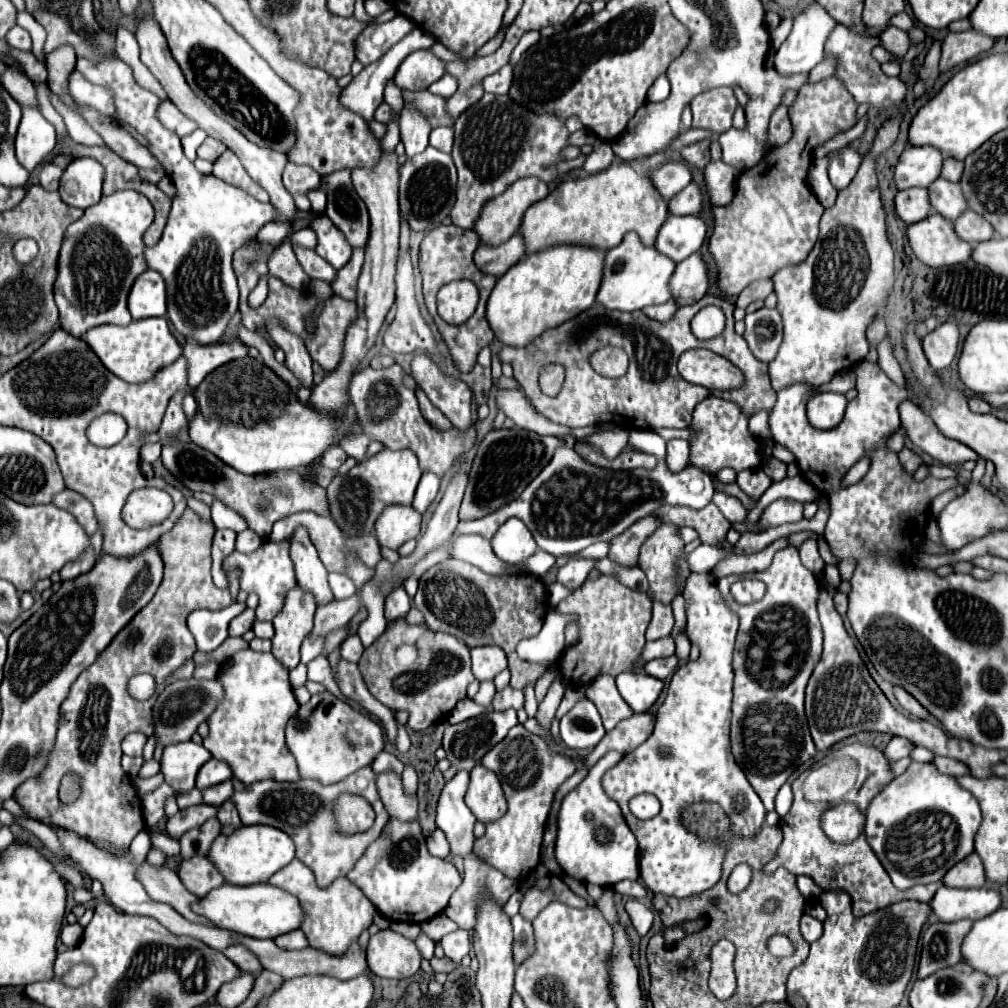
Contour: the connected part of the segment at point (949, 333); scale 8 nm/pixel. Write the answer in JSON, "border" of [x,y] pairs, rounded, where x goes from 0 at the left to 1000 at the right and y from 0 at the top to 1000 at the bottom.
{"border":[[[937,319],[927,329],[915,335],[917,351],[927,367],[940,365],[946,359],[950,351],[950,341],[952,341],[952,327],[948,319]]]}

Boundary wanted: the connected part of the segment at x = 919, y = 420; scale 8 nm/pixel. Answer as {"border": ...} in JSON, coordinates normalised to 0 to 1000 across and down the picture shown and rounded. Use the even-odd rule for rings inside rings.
{"border":[[[897,397],[893,401],[893,415],[895,425],[899,427],[905,440],[911,442],[921,452],[925,452],[927,456],[938,462],[956,460],[958,456],[970,456],[970,452],[960,442],[956,442],[950,437],[935,433],[927,419],[921,415],[921,411],[917,411],[907,399]]]}

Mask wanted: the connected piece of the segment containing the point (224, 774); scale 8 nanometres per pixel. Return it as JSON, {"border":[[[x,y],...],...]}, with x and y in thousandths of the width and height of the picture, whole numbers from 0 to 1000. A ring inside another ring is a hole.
{"border":[[[208,752],[196,766],[196,772],[194,772],[194,782],[206,782],[206,780],[212,780],[212,778],[218,778],[222,774],[228,774],[230,772],[230,764],[224,756],[218,756],[214,752]]]}

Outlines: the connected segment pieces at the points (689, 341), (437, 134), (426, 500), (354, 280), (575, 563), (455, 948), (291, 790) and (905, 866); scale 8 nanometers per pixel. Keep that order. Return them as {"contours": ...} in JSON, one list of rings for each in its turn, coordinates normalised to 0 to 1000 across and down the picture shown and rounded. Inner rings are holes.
{"contours":[[[[698,294],[694,300],[679,304],[667,315],[667,319],[651,319],[645,317],[637,308],[615,310],[603,308],[595,302],[589,302],[581,310],[571,315],[542,327],[532,337],[528,337],[520,345],[498,343],[496,357],[506,359],[510,365],[510,375],[520,385],[528,403],[540,411],[544,417],[563,423],[563,425],[579,425],[579,423],[597,423],[607,421],[621,427],[651,427],[651,425],[683,425],[687,417],[687,407],[692,399],[704,393],[704,387],[696,383],[688,383],[681,379],[673,367],[673,353],[685,345],[700,345],[718,355],[722,355],[728,363],[732,363],[740,379],[732,387],[708,387],[706,391],[724,399],[730,399],[738,411],[746,413],[752,407],[766,407],[770,399],[770,387],[762,375],[762,361],[750,357],[746,353],[740,337],[728,329],[728,302],[716,298],[712,294]],[[700,304],[712,304],[720,313],[720,325],[714,333],[706,337],[692,337],[685,329],[685,317]],[[611,343],[617,345],[625,353],[623,369],[617,375],[599,375],[591,367],[585,365],[585,353],[599,345]],[[542,361],[556,361],[562,367],[562,377],[554,393],[540,393],[534,385],[536,365]]],[[[437,125],[427,131],[427,145],[435,147],[438,151],[448,149],[448,139],[450,139],[450,129],[446,125]]],[[[421,468],[419,474],[417,474],[417,480],[415,480],[415,486],[413,486],[409,502],[415,508],[421,508],[429,500],[429,496],[433,494],[435,484],[437,484],[437,474],[433,470],[429,470],[429,468]]],[[[351,248],[347,260],[339,268],[335,268],[333,278],[329,280],[331,292],[337,292],[341,298],[353,300],[353,282],[355,282],[357,270],[359,270],[359,262],[361,262],[361,250]]],[[[579,554],[565,556],[560,563],[556,563],[552,575],[562,583],[567,583],[569,587],[579,579],[579,575],[583,573],[583,567],[587,567],[587,562],[589,562],[589,556],[579,556]]],[[[452,923],[452,925],[446,925],[442,927],[438,933],[438,940],[440,940],[440,946],[444,950],[448,950],[450,954],[456,954],[462,946],[466,946],[466,929],[462,923]]],[[[365,760],[365,762],[357,762],[357,766],[351,766],[349,770],[327,780],[319,780],[312,774],[294,774],[294,776],[258,774],[258,776],[252,776],[250,780],[242,780],[238,786],[232,786],[228,794],[234,798],[240,817],[266,817],[266,819],[282,823],[294,837],[294,851],[302,855],[306,861],[310,861],[315,879],[323,881],[325,877],[329,877],[329,873],[333,873],[335,869],[343,869],[349,863],[351,855],[361,847],[363,839],[377,829],[379,821],[387,813],[373,786],[371,772],[373,768]],[[339,786],[357,788],[369,798],[373,806],[373,815],[365,825],[341,829],[333,823],[331,810],[329,810],[329,796]]],[[[905,756],[897,768],[889,770],[889,772],[865,794],[865,798],[863,798],[861,806],[859,806],[859,831],[861,831],[861,837],[865,839],[867,847],[869,847],[871,853],[875,855],[877,863],[883,867],[885,877],[887,877],[889,881],[893,881],[893,883],[901,883],[901,881],[905,881],[905,879],[909,879],[909,877],[923,877],[923,875],[935,873],[937,867],[938,867],[946,857],[950,857],[950,855],[956,853],[960,847],[964,847],[964,845],[966,845],[966,829],[968,829],[972,817],[974,817],[974,806],[972,806],[970,794],[968,794],[960,784],[956,784],[956,782],[950,778],[950,772],[948,772],[948,770],[935,768],[925,756],[921,756],[921,758],[911,758],[909,762],[907,762],[907,756]]]]}

